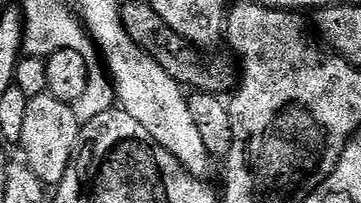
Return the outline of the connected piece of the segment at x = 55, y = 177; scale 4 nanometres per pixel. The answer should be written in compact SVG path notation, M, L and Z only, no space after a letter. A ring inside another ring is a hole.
M47 94L29 99L24 105L24 117L20 120L23 163L45 186L58 185L76 155L82 131L80 119L74 114L72 105L58 102L58 98Z

